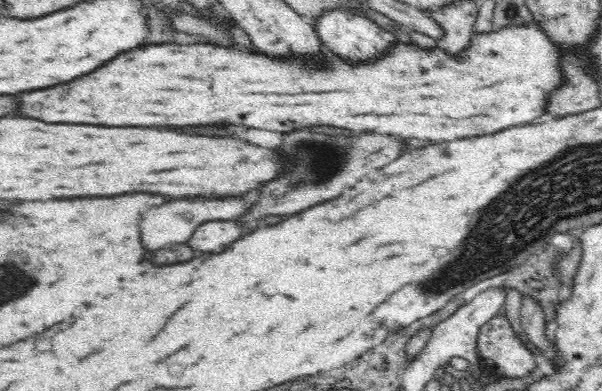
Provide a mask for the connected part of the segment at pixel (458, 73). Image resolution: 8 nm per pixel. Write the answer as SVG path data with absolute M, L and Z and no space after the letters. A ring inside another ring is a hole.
M528 26L526 28L512 28L512 30L500 30L496 36L486 38L480 34L480 38L474 44L474 50L470 52L466 62L458 62L452 60L448 54L444 52L436 52L436 54L426 54L422 50L412 50L412 48L398 48L390 58L386 58L384 62L378 62L374 66L366 66L366 68L352 68L352 65L359 64L344 64L339 56L326 56L320 60L326 62L334 62L332 72L326 68L326 64L322 66L324 70L312 70L310 66L304 64L286 64L286 62L278 62L272 60L268 56L258 56L258 54L246 54L240 50L220 50L220 48L210 48L210 46L180 46L180 44L168 44L168 46L158 46L158 48L144 48L142 50L125 51L116 56L114 60L110 60L108 64L104 64L102 68L98 68L92 74L77 77L76 80L66 82L66 84L53 85L48 88L32 90L26 94L18 94L16 98L16 106L20 116L28 116L30 120L48 120L48 124L108 124L108 126L118 126L124 128L124 124L132 124L132 128L184 128L184 126L208 126L208 124L222 124L222 122L230 122L230 124L240 124L240 126L248 126L248 128L258 128L258 130L272 130L272 132L280 132L280 134L288 134L294 132L298 128L308 130L308 126L334 126L334 128L344 128L344 130L352 130L352 132L376 132L376 134L390 134L390 136L402 136L402 138L418 138L418 140L436 140L438 144L444 144L448 140L460 140L460 136L490 136L492 132L502 132L504 128L514 128L520 124L532 124L532 120L536 120L536 116L540 116L546 98L550 96L552 90L556 90L562 84L562 71L559 67L559 48L552 46L550 40L546 38L544 32L540 32L536 26Z

